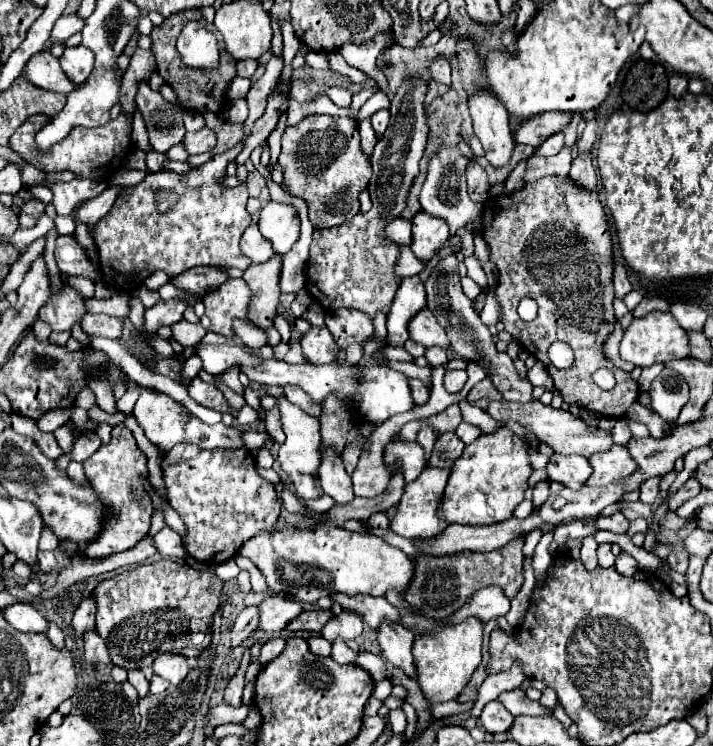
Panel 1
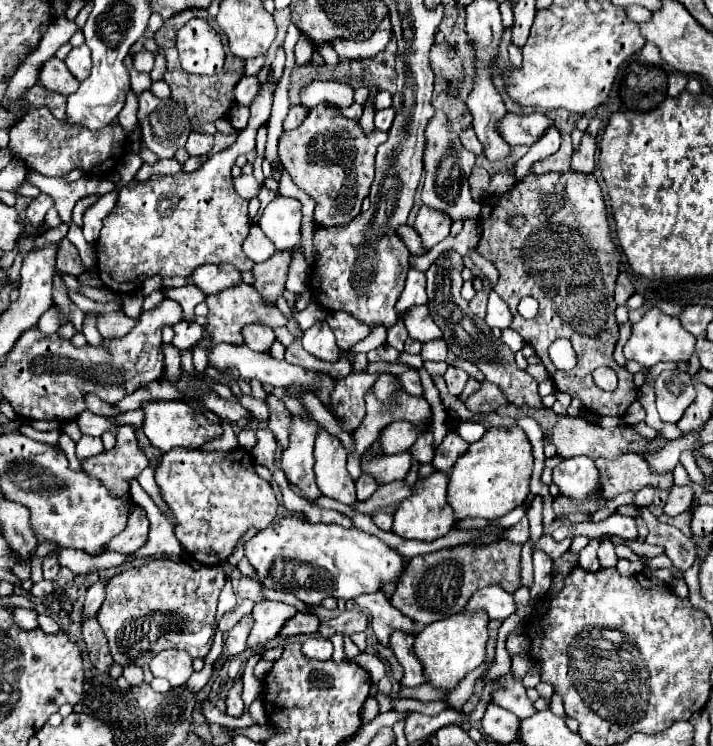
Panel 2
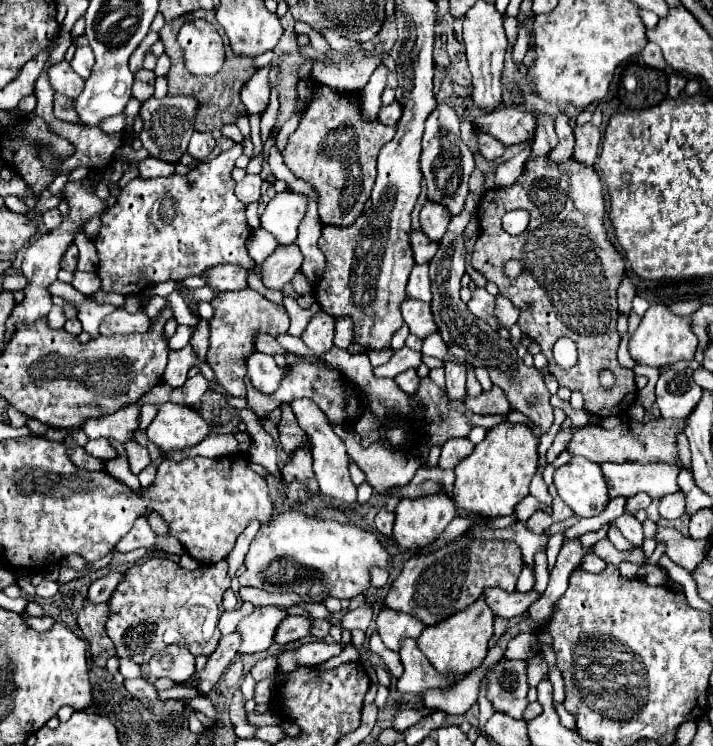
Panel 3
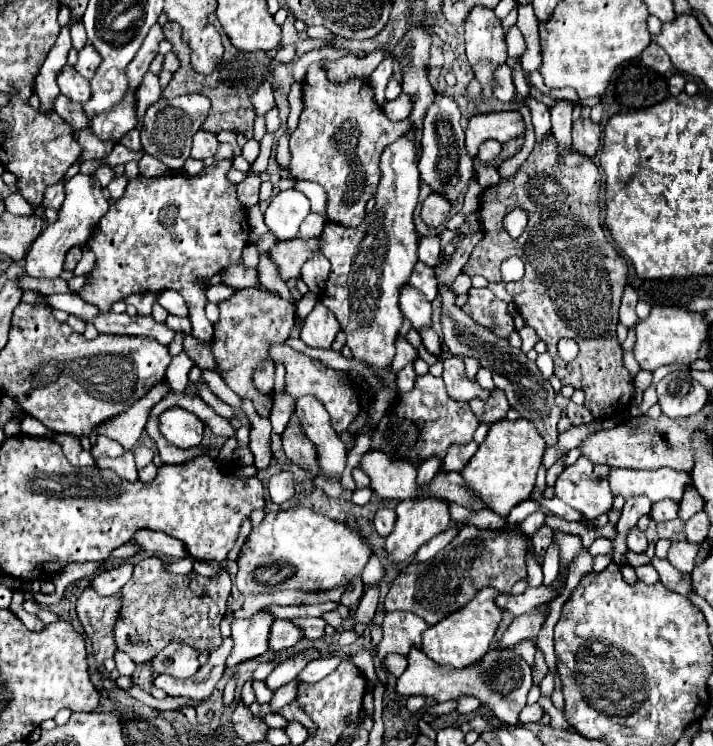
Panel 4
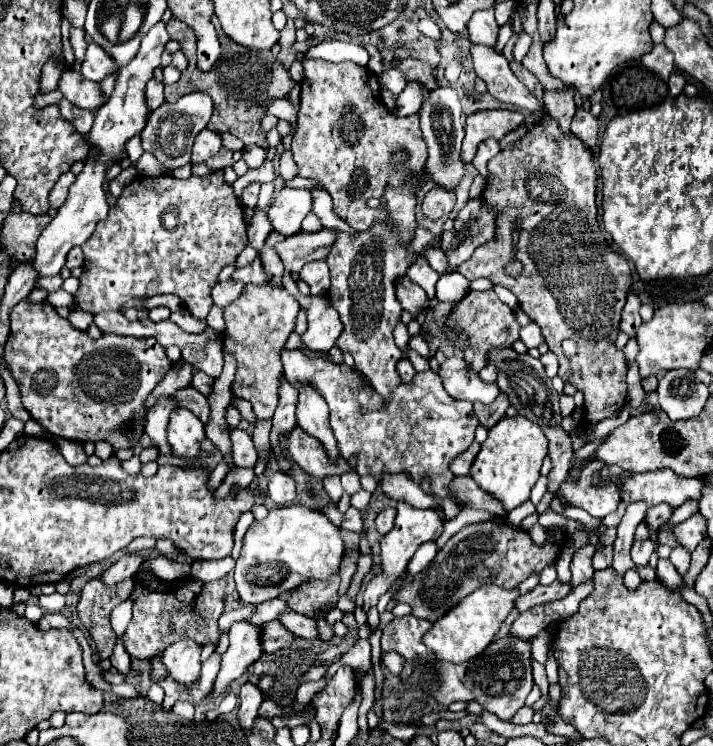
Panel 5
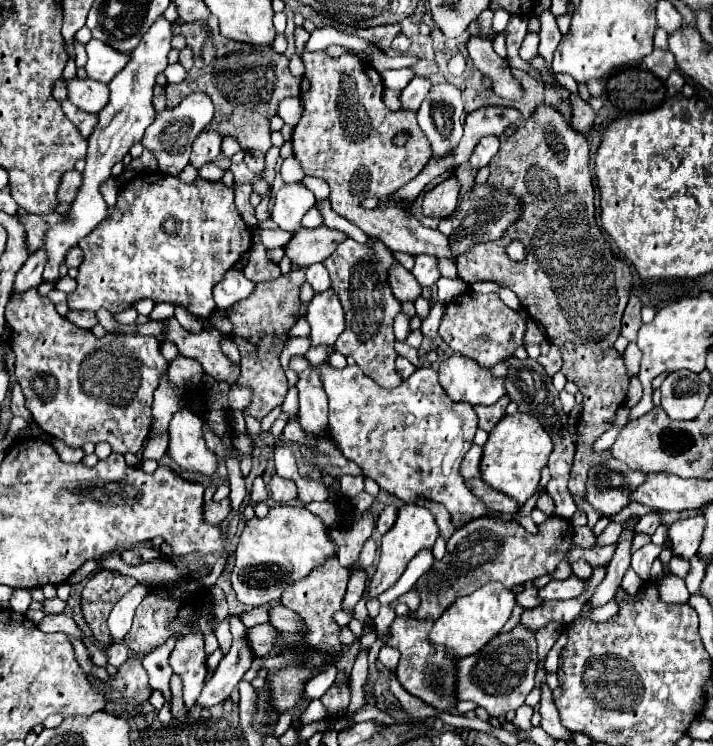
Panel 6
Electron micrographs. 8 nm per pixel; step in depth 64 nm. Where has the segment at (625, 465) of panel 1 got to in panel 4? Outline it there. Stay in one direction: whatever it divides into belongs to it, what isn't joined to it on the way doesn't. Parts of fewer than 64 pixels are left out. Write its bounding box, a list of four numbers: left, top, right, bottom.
[608,468,692,502]

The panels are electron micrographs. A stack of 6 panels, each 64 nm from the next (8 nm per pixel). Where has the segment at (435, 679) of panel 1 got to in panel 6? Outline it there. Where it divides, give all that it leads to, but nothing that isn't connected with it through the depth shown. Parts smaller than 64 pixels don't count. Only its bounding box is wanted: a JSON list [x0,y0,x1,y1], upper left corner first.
[428,582,516,658]

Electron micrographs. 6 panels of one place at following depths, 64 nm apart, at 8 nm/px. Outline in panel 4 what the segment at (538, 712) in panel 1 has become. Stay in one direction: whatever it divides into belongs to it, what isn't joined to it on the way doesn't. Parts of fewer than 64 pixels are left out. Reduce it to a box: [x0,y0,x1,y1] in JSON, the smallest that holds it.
[396,646,532,724]

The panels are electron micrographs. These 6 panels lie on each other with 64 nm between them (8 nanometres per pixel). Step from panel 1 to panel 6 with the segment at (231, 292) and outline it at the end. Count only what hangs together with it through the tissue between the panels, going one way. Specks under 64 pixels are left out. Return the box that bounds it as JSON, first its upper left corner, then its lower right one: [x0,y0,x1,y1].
[226,268,304,420]

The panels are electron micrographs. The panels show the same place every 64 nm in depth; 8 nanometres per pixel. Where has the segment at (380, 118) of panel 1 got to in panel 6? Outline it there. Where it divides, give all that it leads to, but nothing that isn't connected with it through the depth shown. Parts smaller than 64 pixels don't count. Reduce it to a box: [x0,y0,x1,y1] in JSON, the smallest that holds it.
[400,78,430,112]

